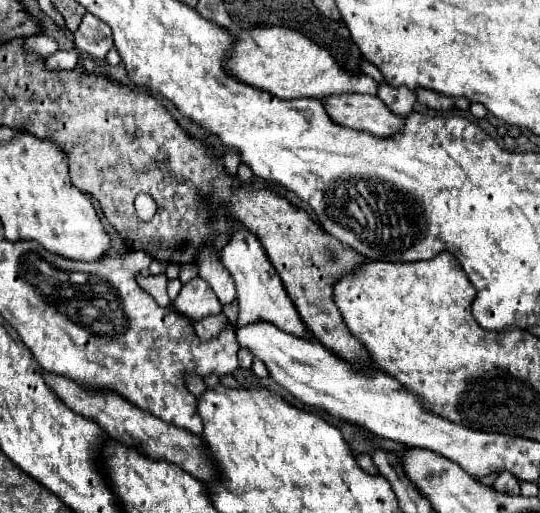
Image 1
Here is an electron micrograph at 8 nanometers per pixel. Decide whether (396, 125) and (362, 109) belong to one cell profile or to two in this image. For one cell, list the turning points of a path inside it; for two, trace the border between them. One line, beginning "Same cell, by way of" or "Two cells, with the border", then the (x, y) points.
Same cell, by way of (382, 110)

